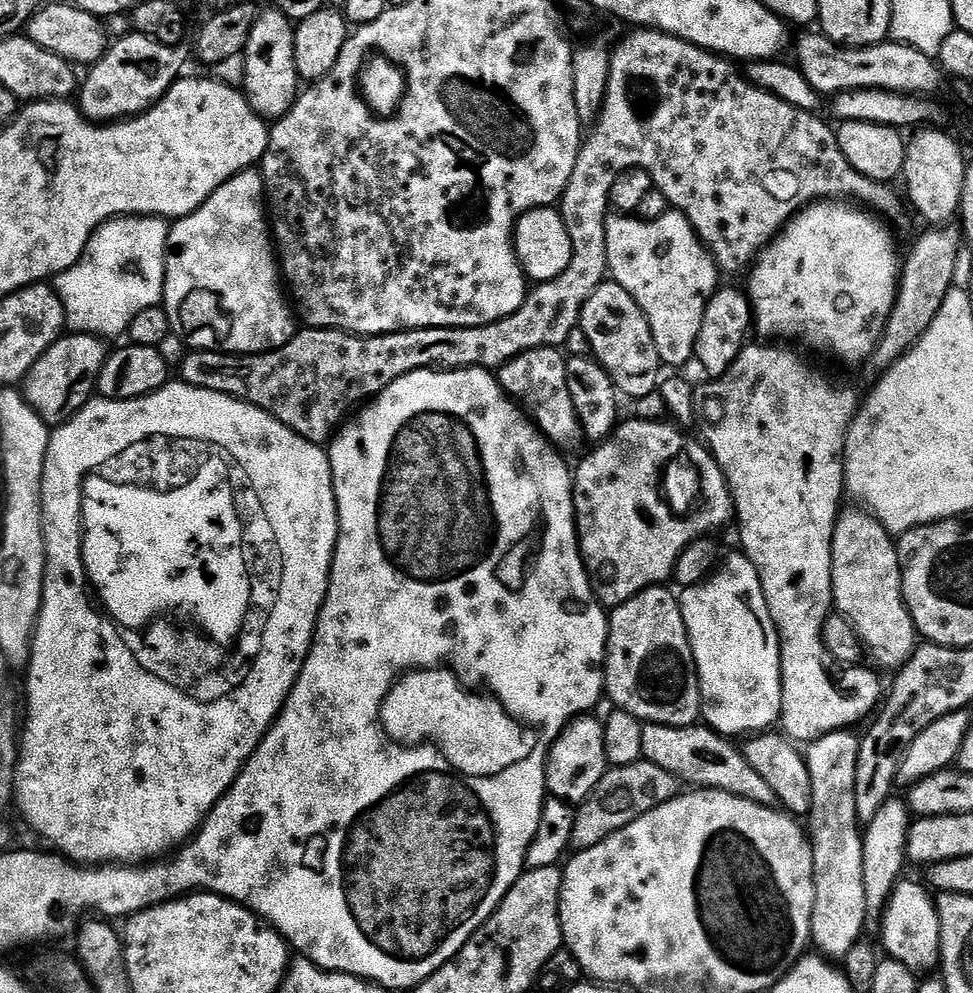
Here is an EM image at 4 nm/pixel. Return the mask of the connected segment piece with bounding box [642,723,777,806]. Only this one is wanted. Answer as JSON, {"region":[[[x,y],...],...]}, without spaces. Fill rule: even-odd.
{"region":[[[644,724],[642,734],[643,759],[654,766],[662,766],[674,774],[685,785],[695,786],[700,790],[719,790],[735,796],[745,796],[755,804],[769,806],[777,803],[776,791],[754,770],[754,766],[743,751],[735,748],[729,737],[721,736],[707,726],[690,728],[671,728],[665,724]]]}

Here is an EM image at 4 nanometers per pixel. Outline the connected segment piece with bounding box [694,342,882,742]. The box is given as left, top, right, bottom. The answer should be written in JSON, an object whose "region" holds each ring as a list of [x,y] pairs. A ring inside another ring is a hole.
{"region":[[[764,342],[768,344],[752,344],[749,343],[745,348],[743,348],[740,352],[740,356],[734,361],[734,363],[730,366],[730,370],[724,376],[719,378],[713,379],[711,382],[712,384],[704,384],[702,386],[699,385],[695,389],[695,407],[700,407],[700,432],[699,435],[702,437],[703,443],[706,445],[709,452],[711,452],[712,457],[714,457],[717,462],[720,464],[720,469],[724,471],[725,476],[728,477],[728,486],[732,489],[732,494],[734,497],[734,512],[735,515],[738,517],[740,516],[740,540],[744,543],[744,552],[743,555],[747,557],[747,559],[752,561],[752,567],[755,568],[757,574],[760,575],[760,585],[762,586],[762,590],[764,591],[764,597],[766,598],[766,602],[768,603],[768,609],[770,610],[770,614],[772,615],[772,621],[776,624],[776,629],[780,631],[780,672],[784,675],[784,694],[782,696],[782,706],[784,710],[784,715],[782,717],[782,728],[785,733],[793,741],[801,742],[800,740],[808,740],[807,742],[815,742],[820,740],[826,734],[830,734],[831,732],[842,732],[848,729],[851,729],[853,726],[851,724],[856,724],[859,722],[863,716],[868,716],[871,714],[872,711],[876,708],[876,703],[881,703],[882,700],[882,692],[880,696],[880,680],[878,677],[875,676],[877,673],[873,671],[871,667],[864,668],[865,666],[841,666],[836,663],[836,660],[833,656],[831,656],[828,651],[826,650],[826,646],[824,645],[824,624],[828,621],[830,613],[833,611],[834,608],[834,601],[832,598],[832,539],[834,538],[834,534],[836,533],[836,525],[842,515],[842,509],[840,509],[840,499],[845,499],[846,496],[846,485],[844,483],[844,443],[848,440],[848,428],[852,425],[852,421],[855,420],[857,413],[860,411],[862,407],[862,396],[859,396],[858,393],[855,392],[852,388],[839,388],[836,384],[831,384],[830,381],[827,380],[826,377],[823,376],[822,373],[819,372],[816,368],[811,368],[810,365],[807,364],[806,361],[803,360],[802,357],[799,356],[798,353],[795,352],[792,348],[775,348],[775,343],[772,342]]]}

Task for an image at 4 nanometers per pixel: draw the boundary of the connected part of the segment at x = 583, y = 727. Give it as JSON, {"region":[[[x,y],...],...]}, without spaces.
{"region":[[[585,714],[572,721],[561,732],[559,739],[552,745],[552,753],[548,756],[548,792],[555,799],[563,800],[573,806],[579,806],[596,791],[604,782],[604,774],[609,771],[607,744],[604,741],[604,724],[595,720],[595,715]]]}

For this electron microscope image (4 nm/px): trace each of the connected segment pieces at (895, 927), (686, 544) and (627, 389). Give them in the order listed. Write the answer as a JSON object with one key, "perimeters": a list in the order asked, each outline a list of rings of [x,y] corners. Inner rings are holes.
{"perimeters":[[[[901,879],[892,889],[892,896],[882,909],[884,915],[882,948],[891,959],[923,974],[930,971],[935,964],[937,967],[942,960],[940,910],[934,896],[932,900],[931,894],[922,885],[908,879]]],[[[628,420],[619,425],[613,431],[612,435],[607,437],[596,449],[581,462],[580,465],[575,465],[574,468],[574,491],[576,494],[576,526],[580,533],[580,550],[584,554],[584,562],[588,566],[589,573],[594,581],[596,595],[600,597],[601,604],[609,609],[617,608],[619,604],[624,604],[630,598],[634,598],[638,593],[646,591],[647,588],[663,585],[664,580],[671,581],[673,579],[677,561],[688,548],[693,547],[695,541],[707,537],[709,533],[702,528],[672,528],[672,498],[668,496],[668,476],[670,470],[674,466],[680,465],[681,461],[678,458],[670,458],[670,456],[678,457],[676,444],[680,444],[680,440],[676,440],[676,436],[672,436],[671,423],[663,424],[660,420]]],[[[615,282],[596,285],[580,310],[579,331],[588,339],[591,355],[610,374],[617,393],[628,396],[648,396],[661,387],[662,365],[658,346],[646,314],[634,298]]]]}

